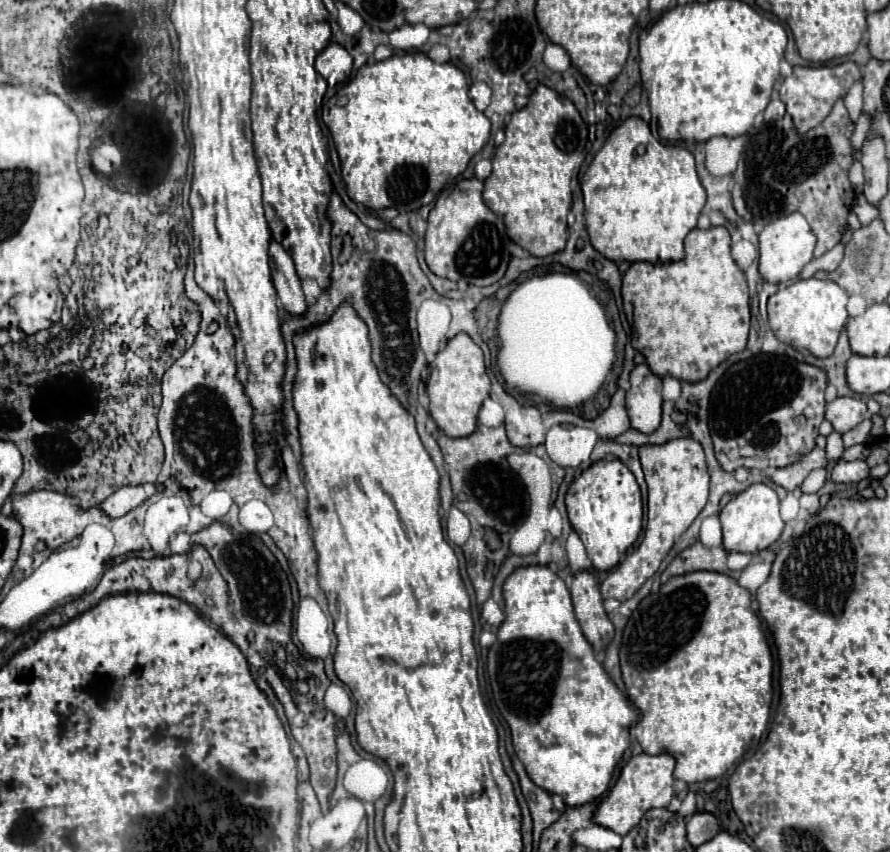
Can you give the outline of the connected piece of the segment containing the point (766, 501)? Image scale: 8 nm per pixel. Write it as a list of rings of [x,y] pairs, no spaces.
[[[752,484],[744,492],[736,494],[722,510],[720,510],[720,522],[724,532],[724,546],[728,552],[760,552],[766,550],[770,544],[774,544],[782,530],[784,520],[780,518],[780,500],[774,488],[768,484]]]

